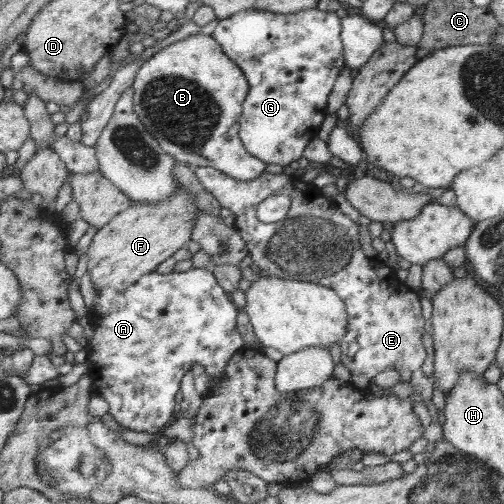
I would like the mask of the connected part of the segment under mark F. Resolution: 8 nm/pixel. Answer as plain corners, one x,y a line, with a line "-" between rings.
183,187
171,201
134,201
108,225
98,229
85,254
94,288
125,291
141,277
155,272
162,262
191,242
194,210
192,195

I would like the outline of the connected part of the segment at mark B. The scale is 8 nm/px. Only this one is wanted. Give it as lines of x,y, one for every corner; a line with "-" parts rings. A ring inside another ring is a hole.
198,32
167,45
143,62
133,86
134,111
165,152
189,168
210,167
241,182
255,180
265,172
267,164
248,154
237,138
235,120
243,114
244,98
248,92
247,78
220,49
216,39

